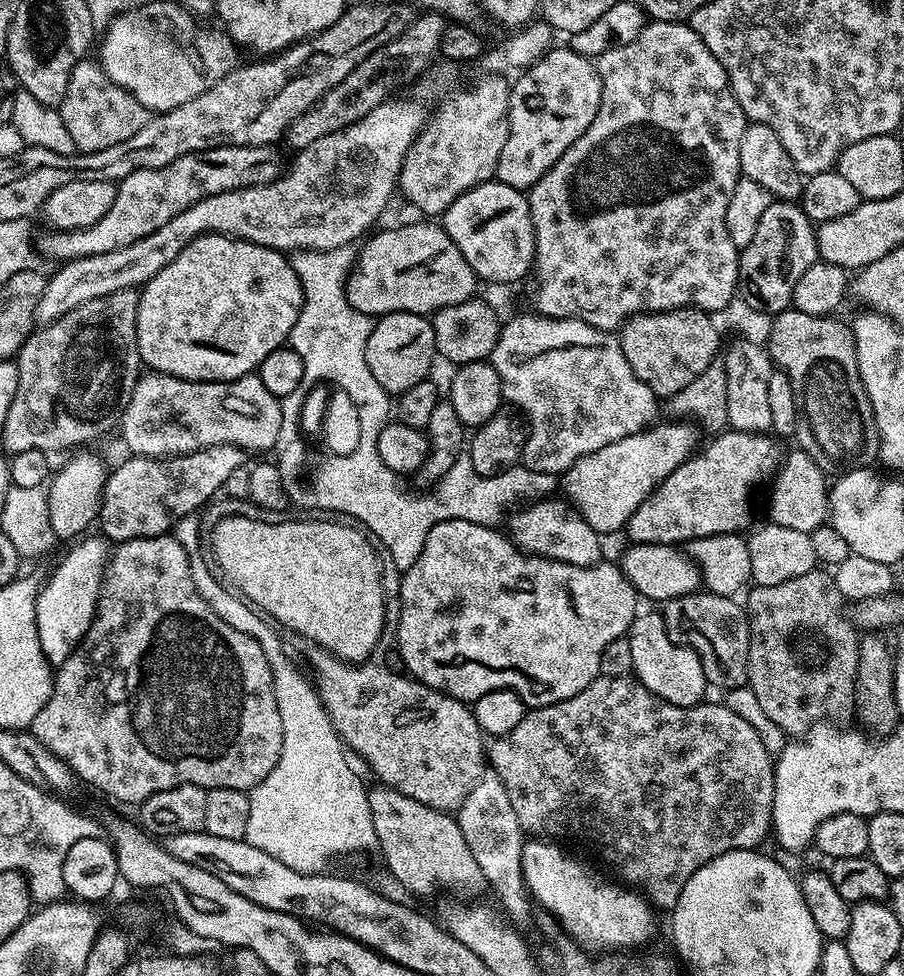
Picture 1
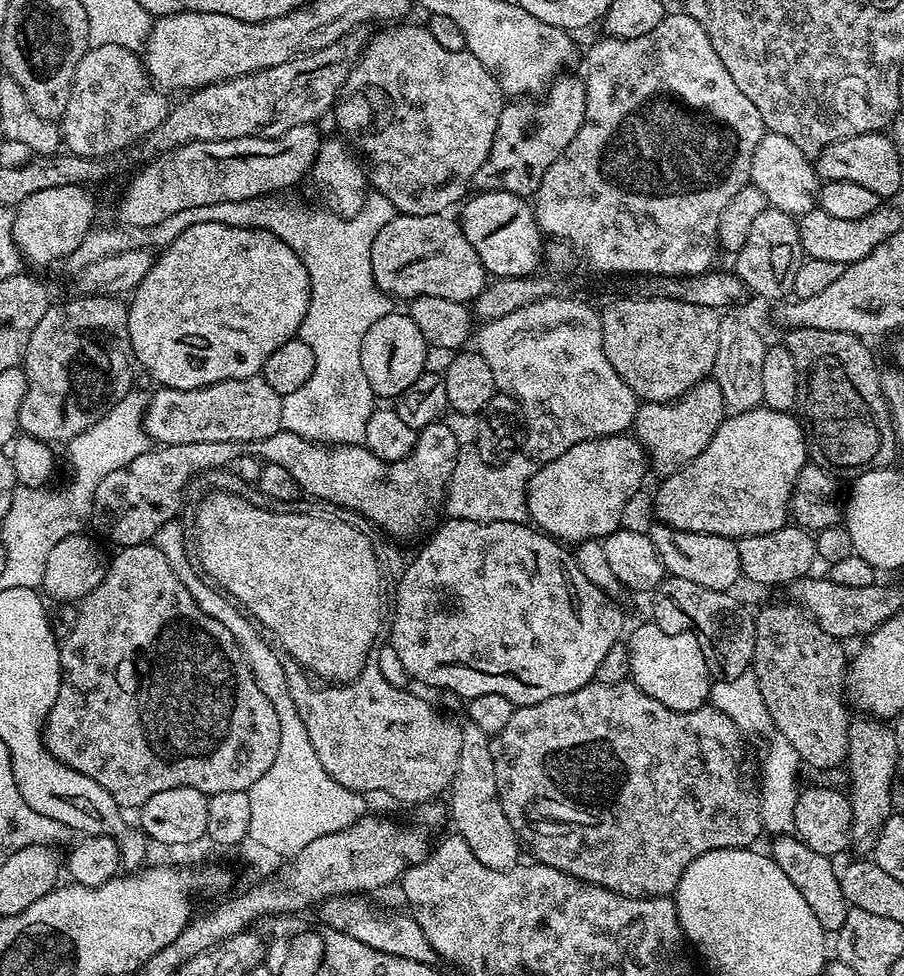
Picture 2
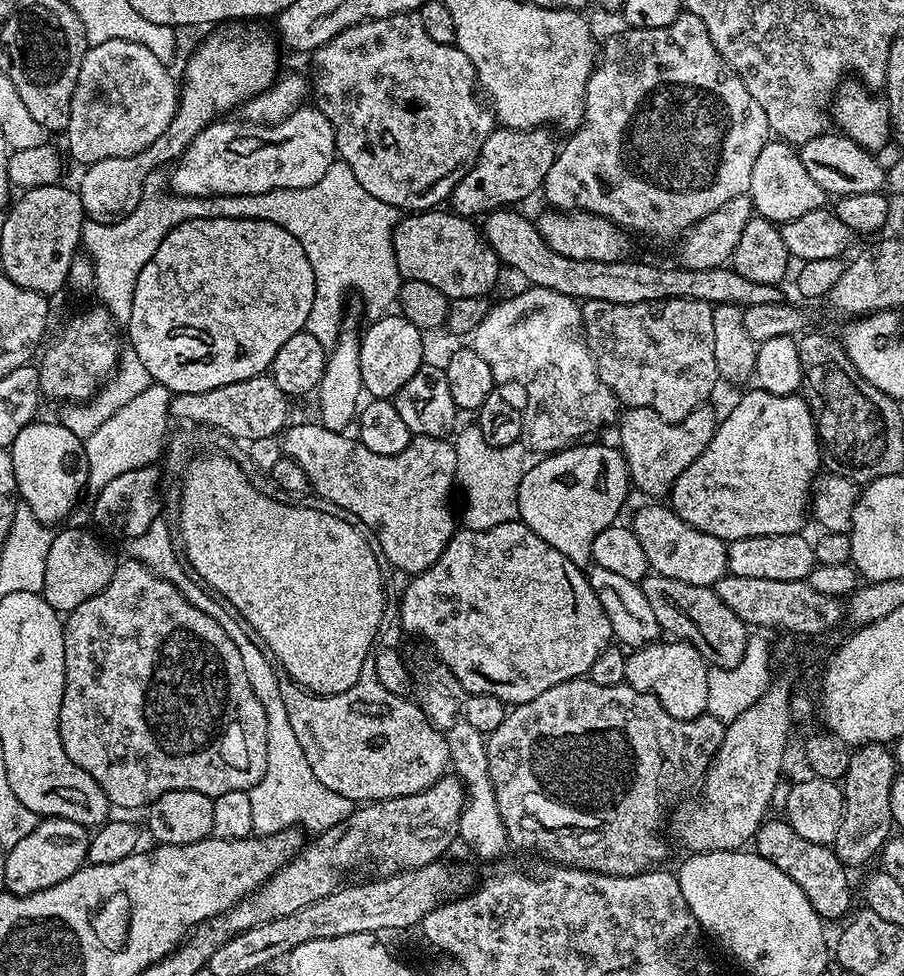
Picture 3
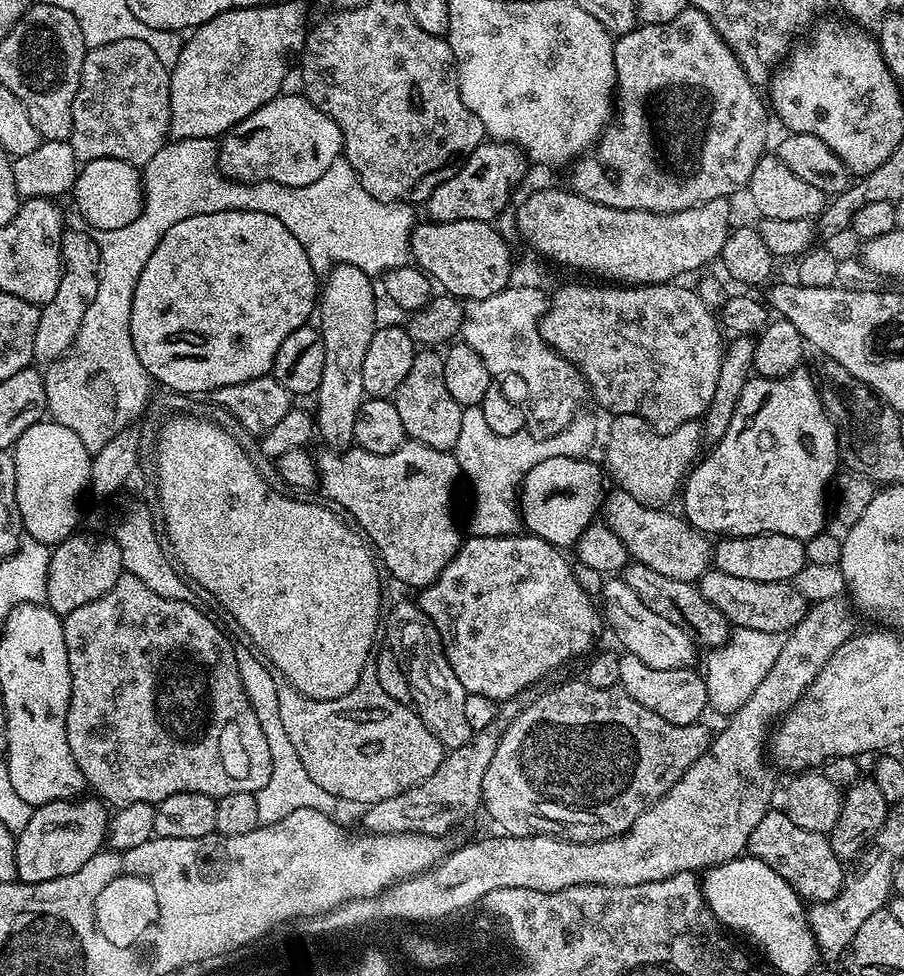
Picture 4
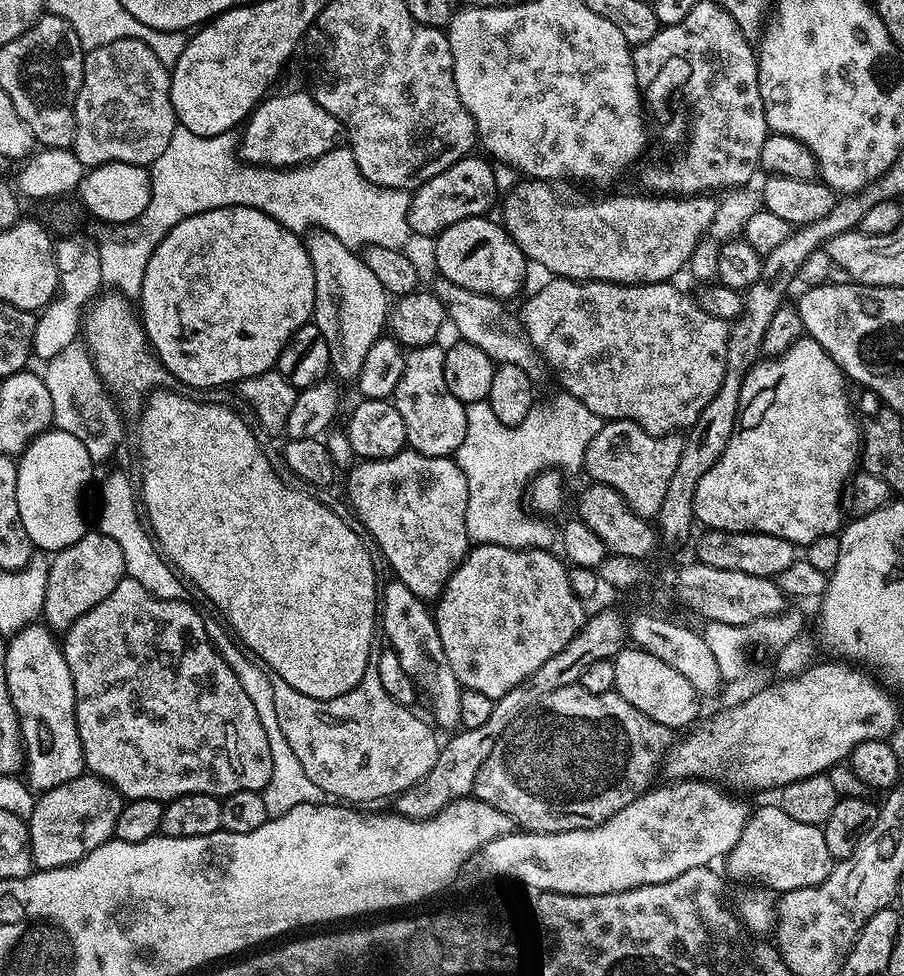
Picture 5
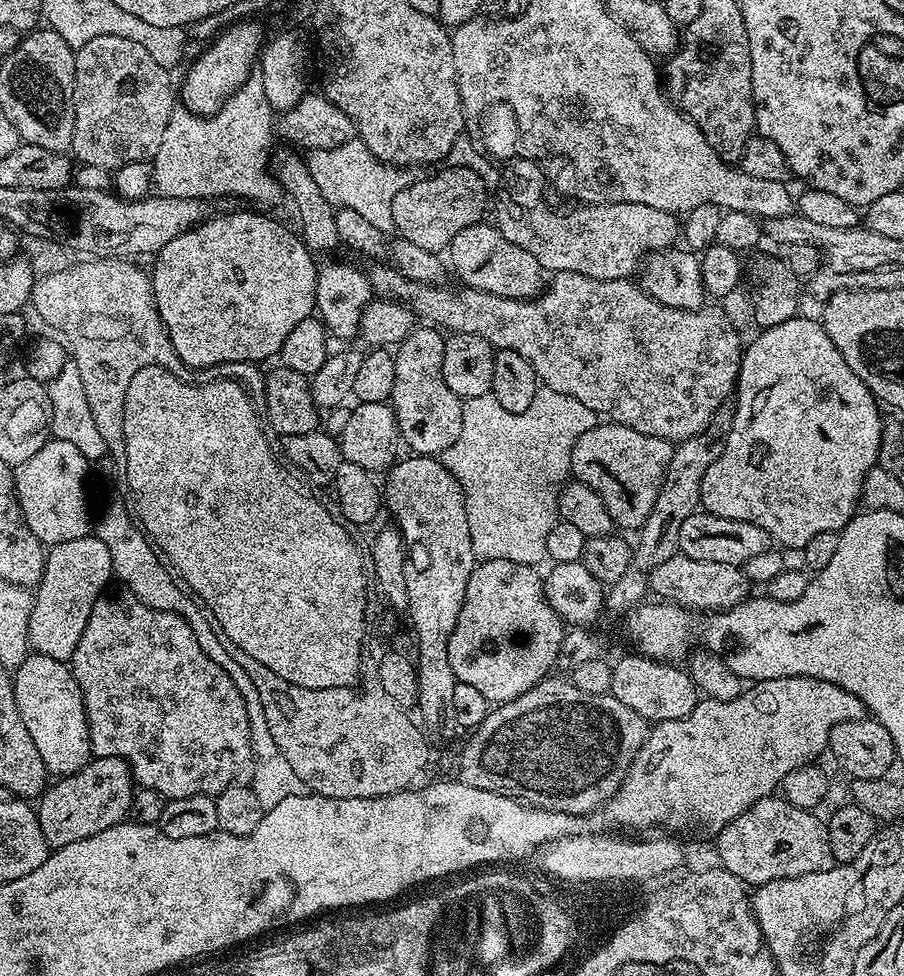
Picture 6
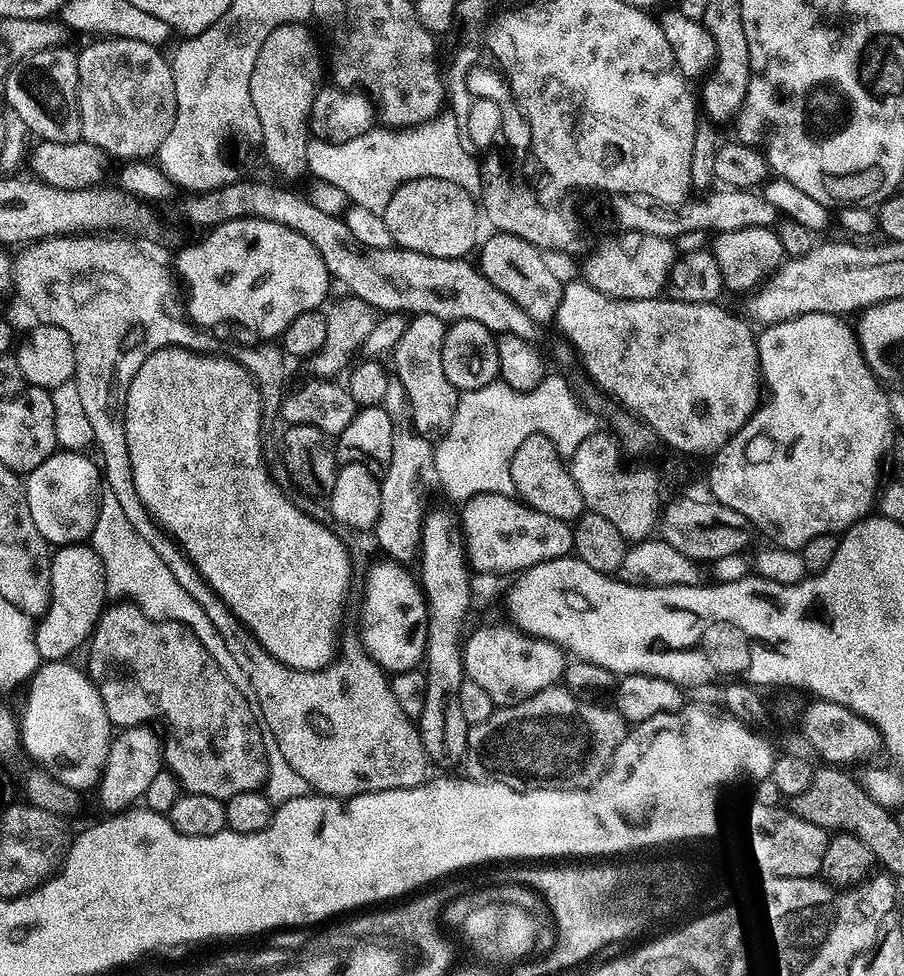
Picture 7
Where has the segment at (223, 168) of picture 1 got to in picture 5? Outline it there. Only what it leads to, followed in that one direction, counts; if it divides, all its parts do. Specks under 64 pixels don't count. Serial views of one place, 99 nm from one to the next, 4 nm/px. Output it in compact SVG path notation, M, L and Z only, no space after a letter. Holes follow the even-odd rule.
M307 91L284 92L281 96L272 94L261 100L243 125L243 132L244 137L241 135L238 140L238 150L243 159L252 164L272 168L299 166L307 164L310 160L316 160L322 154L341 147L342 137L345 135L345 130L338 122L338 118L334 118L330 110L322 110L322 106L318 106L316 99Z

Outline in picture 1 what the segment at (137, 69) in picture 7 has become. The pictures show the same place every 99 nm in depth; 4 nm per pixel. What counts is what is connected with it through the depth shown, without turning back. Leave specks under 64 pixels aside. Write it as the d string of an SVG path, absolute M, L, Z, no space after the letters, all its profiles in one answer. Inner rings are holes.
M92 58L80 60L74 66L66 86L66 98L58 105L58 111L80 154L106 150L106 146L118 146L118 142L126 142L126 138L138 134L138 130L142 130L142 126L146 126L150 119L150 113L142 106L142 102L122 90L122 86L110 82L99 63Z

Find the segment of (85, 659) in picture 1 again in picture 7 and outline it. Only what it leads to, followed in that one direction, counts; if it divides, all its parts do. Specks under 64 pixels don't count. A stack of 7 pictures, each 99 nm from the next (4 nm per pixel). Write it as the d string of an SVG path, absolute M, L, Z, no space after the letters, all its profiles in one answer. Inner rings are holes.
M131 602L112 603L97 618L86 644L86 671L98 690L109 723L120 730L161 724L164 727L163 767L175 777L184 792L206 794L227 802L234 794L263 789L268 765L264 761L266 740L260 737L262 728L257 713L253 705L242 698L234 682L222 674L218 662L206 654L202 642L198 642L186 624L173 620L152 620Z

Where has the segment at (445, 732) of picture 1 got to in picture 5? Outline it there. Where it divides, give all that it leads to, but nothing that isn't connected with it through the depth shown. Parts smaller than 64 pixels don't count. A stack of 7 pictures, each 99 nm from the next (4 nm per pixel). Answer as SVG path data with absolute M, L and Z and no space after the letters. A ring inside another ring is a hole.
M369 662L366 674L362 674L362 682L358 682L354 690L329 700L310 698L294 690L290 682L282 682L282 678L274 675L269 675L268 682L273 690L274 714L277 715L282 738L286 738L290 750L294 750L294 758L298 758L302 766L304 779L320 788L325 797L352 806L368 806L371 800L384 800L387 796L395 798L407 788L414 787L438 758L442 744L439 739L436 741L433 725L427 719L424 721L422 717L415 716L409 705L394 702L394 698L386 694L375 662Z

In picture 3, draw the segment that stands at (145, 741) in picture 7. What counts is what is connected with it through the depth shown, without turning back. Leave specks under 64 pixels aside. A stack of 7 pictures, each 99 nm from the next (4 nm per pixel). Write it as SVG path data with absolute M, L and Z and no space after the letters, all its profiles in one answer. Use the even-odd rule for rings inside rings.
M53 816L51 818L44 818L37 823L36 828L34 830L30 830L30 834L26 834L26 838L22 838L22 842L18 842L12 848L7 849L6 855L8 857L4 860L4 884L9 893L13 896L29 896L30 894L34 894L35 892L41 892L42 890L46 890L50 886L58 886L58 882L66 882L66 878L70 878L75 874L77 870L85 867L87 858L88 858L88 841L90 839L90 832L85 825L79 824L78 822L74 822L73 820L63 820L62 818L58 818L57 816Z

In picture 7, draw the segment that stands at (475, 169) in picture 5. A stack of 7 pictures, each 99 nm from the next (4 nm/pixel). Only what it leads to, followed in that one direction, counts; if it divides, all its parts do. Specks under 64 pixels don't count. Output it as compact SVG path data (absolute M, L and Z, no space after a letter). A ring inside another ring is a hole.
M418 178L398 186L386 202L382 213L386 227L390 230L390 238L393 245L402 248L407 252L417 252L418 254L430 254L434 258L446 258L447 260L458 260L467 257L468 251L475 249L478 244L476 231L482 225L482 216L478 211L478 200L468 193L465 185L449 178Z

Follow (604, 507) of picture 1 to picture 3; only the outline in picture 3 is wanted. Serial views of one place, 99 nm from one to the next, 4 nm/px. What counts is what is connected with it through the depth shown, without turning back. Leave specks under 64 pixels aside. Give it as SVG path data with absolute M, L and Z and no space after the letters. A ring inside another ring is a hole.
M580 442L575 446L569 446L567 448L560 449L559 452L553 452L551 454L545 455L544 460L537 459L533 463L532 467L529 468L527 474L522 478L520 483L520 489L518 490L518 510L520 511L519 519L524 522L536 522L532 520L560 520L561 528L560 533L554 537L554 543L556 549L566 558L570 558L575 562L575 564L584 566L589 563L590 557L592 555L592 542L597 534L599 534L602 521L596 516L612 516L608 518L616 518L620 512L620 507L624 504L624 499L627 498L628 492L630 493L630 481L628 479L628 467L624 461L624 455L620 453L619 447L613 446L612 448L608 444L584 444L588 442Z

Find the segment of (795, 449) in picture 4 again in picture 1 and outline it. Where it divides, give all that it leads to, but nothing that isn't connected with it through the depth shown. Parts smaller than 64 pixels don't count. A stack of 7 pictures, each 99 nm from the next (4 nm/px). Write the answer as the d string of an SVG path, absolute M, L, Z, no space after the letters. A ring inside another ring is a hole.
M725 430L708 444L708 449L697 451L674 474L664 479L645 498L642 506L634 510L626 525L628 540L634 544L675 544L687 545L690 540L703 536L717 536L727 532L743 533L744 527L752 520L752 495L763 489L775 476L782 463L782 451L771 435L763 432L738 432Z

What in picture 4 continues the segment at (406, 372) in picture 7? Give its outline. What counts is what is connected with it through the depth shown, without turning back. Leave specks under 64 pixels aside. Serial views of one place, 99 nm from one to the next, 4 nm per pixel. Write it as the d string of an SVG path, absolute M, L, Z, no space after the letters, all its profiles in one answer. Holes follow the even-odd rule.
M417 351L414 366L410 366L410 374L402 378L402 386L398 386L394 403L402 417L402 426L407 439L417 440L426 446L434 446L434 450L443 452L452 452L455 449L458 430L462 430L464 408L458 402L454 402L450 390L446 390L444 358L439 351Z

